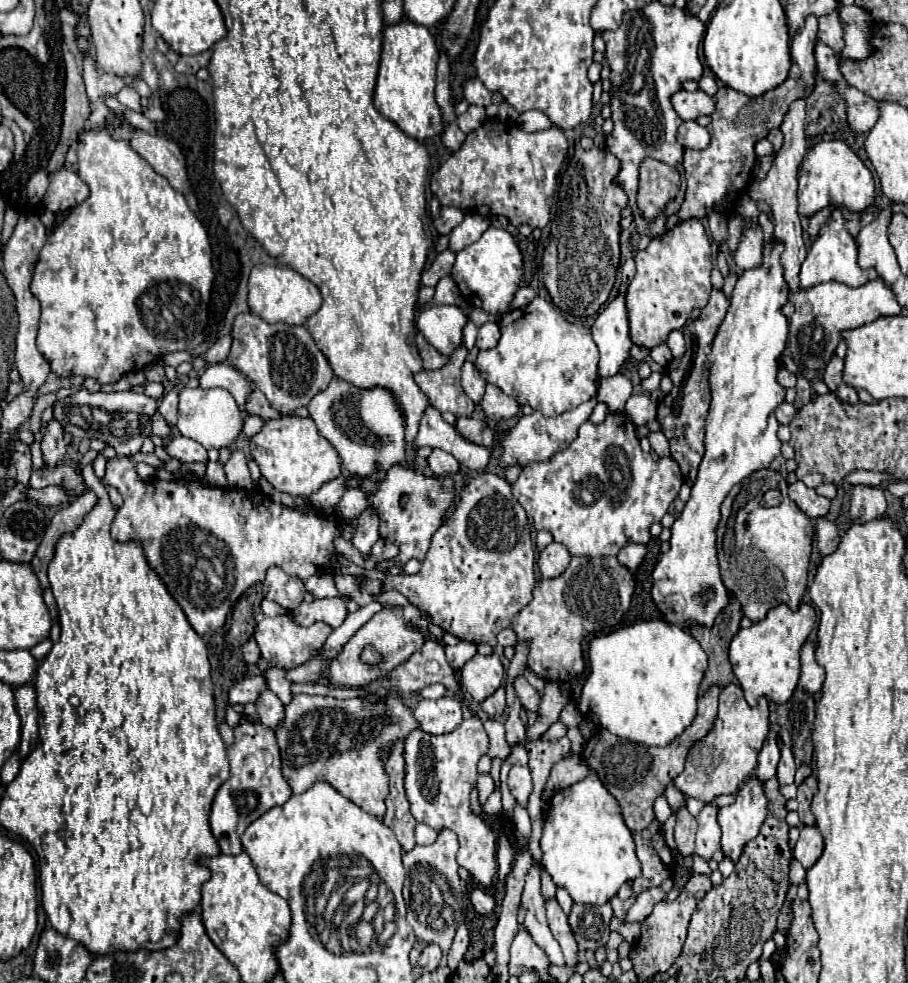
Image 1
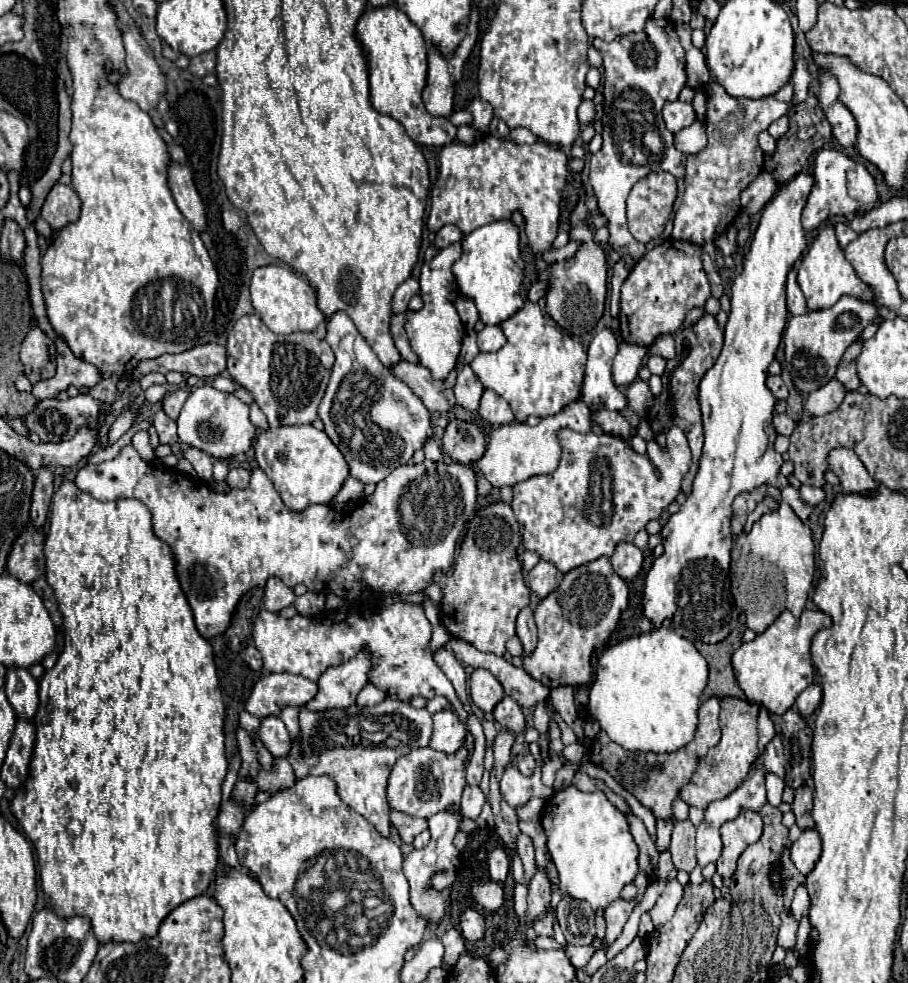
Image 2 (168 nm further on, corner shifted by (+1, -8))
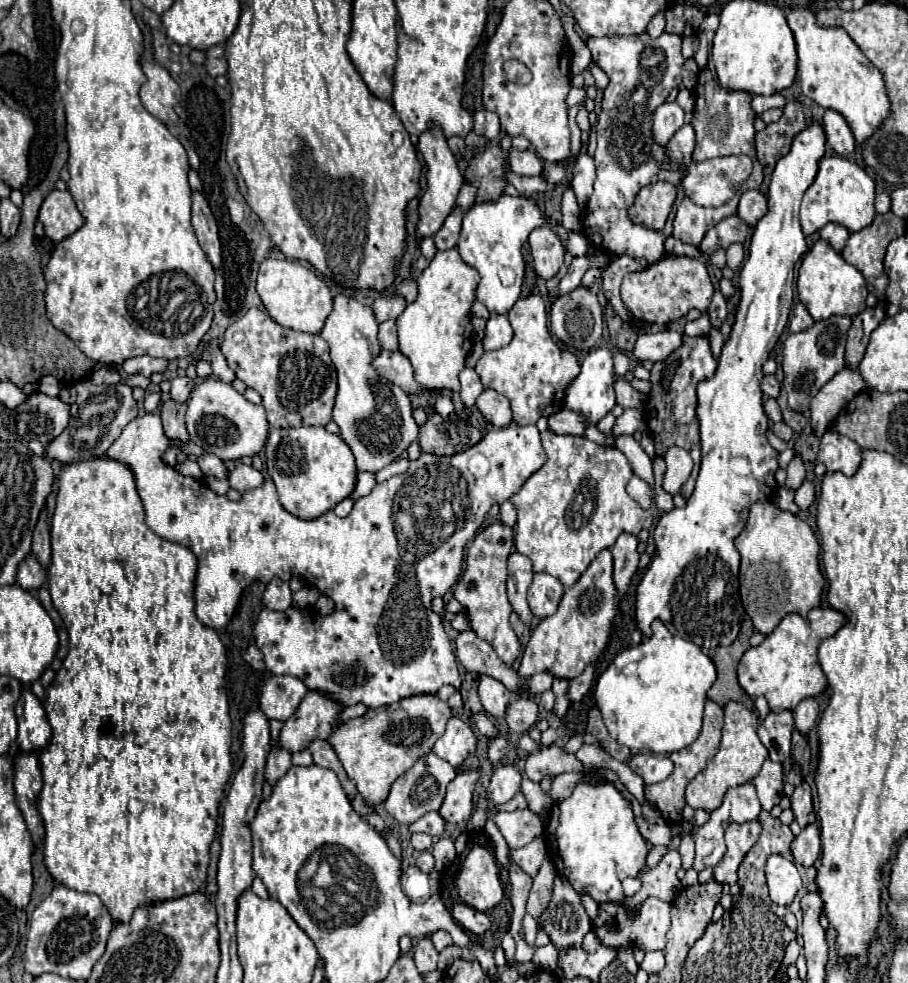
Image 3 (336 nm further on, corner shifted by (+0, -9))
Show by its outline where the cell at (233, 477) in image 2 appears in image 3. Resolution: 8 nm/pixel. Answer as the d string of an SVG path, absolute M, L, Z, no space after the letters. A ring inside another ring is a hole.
M237 464L237 468L229 474L229 482L231 482L231 488L235 488L237 492L243 494L251 488L259 488L263 484L263 474L259 470L255 470L253 466Z

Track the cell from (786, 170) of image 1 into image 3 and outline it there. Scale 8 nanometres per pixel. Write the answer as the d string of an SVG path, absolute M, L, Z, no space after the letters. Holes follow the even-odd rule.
M797 304L797 306L793 308L791 320L789 320L789 332L791 332L791 334L793 334L793 332L803 332L803 330L807 330L807 328L813 326L813 324L815 324L815 320L809 316L807 308L805 308L803 304Z

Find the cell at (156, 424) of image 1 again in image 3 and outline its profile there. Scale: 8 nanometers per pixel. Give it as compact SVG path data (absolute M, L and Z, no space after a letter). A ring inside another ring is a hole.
M167 400L161 404L161 420L163 420L163 428L165 428L165 434L169 438L179 438L183 442L189 440L189 434L185 430L185 410L187 410L187 404L183 402L175 402L175 400Z

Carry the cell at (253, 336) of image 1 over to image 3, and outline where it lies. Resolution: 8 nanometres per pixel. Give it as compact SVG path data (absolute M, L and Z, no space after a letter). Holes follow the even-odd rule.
M251 308L241 320L233 322L225 330L223 342L219 348L229 368L237 374L237 378L261 394L271 428L325 426L327 422L333 420L337 378L335 378L333 362L329 358L329 346L319 334L307 334L307 332L297 332L297 330L279 326L273 318L269 318L267 312L259 308Z

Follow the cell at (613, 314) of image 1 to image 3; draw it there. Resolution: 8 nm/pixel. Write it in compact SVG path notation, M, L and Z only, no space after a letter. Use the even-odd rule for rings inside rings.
M591 348L589 356L581 364L581 372L565 390L565 408L575 410L587 418L587 426L597 426L597 422L611 412L615 406L615 372L613 372L613 354L607 348Z

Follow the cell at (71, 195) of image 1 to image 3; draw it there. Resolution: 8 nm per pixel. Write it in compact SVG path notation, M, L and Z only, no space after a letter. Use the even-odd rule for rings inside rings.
M51 190L41 204L39 222L45 228L45 236L57 244L77 232L85 224L85 218L67 190Z

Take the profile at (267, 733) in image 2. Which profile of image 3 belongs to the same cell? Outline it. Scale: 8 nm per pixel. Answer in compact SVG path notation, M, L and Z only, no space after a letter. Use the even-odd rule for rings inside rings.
M273 746L269 756L267 756L267 768L265 768L265 780L275 786L279 778L283 778L283 774L291 768L291 754L283 748Z

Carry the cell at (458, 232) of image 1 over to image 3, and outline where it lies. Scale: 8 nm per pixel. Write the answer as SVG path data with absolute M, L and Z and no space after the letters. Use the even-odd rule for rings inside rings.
M455 248L437 252L431 264L417 276L419 294L397 318L397 332L399 352L411 360L415 380L423 390L459 392L459 372L465 368L465 356L473 346L471 306L477 284L479 272L467 266Z

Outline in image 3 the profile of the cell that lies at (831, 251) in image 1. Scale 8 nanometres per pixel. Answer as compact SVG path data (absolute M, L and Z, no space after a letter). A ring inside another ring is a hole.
M823 240L815 242L815 246L805 254L797 278L799 278L797 280L799 300L817 322L827 320L829 316L857 316L859 312L865 310L867 286L861 272L849 262L845 262L843 256L837 254Z

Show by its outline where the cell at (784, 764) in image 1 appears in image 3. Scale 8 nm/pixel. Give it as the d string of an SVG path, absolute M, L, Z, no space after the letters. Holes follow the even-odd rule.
M781 710L781 712L769 712L757 728L757 734L763 742L763 746L769 750L769 758L773 762L783 762L791 752L791 732L795 728L793 712Z

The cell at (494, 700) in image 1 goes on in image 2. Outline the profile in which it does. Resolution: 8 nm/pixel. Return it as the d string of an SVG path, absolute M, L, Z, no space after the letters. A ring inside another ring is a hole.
M504 697L492 711L492 717L496 723L500 723L502 727L514 731L514 733L520 733L524 729L524 715L522 715L522 709L520 705L510 699L510 697Z

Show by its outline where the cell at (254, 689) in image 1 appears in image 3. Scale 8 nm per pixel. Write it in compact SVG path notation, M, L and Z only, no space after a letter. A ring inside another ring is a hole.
M272 675L265 681L261 694L261 710L267 718L285 722L291 718L307 694L305 684L291 675Z

